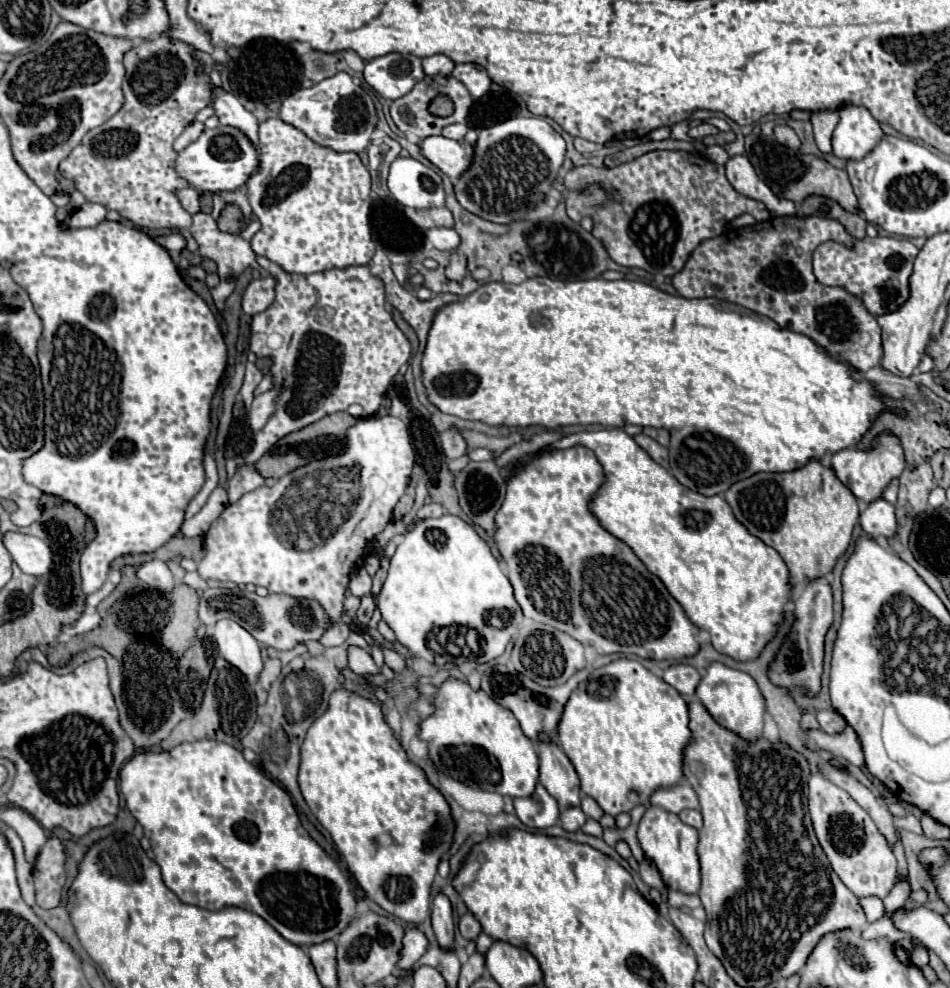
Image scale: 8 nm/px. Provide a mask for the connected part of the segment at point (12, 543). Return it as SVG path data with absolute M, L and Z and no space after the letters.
M4 532L2 542L22 572L36 578L48 574L52 566L52 552L44 540L22 532Z

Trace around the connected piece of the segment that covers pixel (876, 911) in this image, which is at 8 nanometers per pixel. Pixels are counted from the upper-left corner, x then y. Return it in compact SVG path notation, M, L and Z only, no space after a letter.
M862 898L860 904L864 906L868 922L874 922L874 920L878 920L878 918L884 916L884 906L882 906L880 898Z

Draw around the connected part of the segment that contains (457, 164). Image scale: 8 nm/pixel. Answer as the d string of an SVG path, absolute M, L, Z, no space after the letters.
M432 136L426 138L420 144L422 154L440 168L452 182L456 182L472 164L474 158L474 146L464 140L450 140L444 136Z

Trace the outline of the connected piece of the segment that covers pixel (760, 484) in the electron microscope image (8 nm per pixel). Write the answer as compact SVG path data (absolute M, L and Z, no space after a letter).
M816 458L792 472L758 472L744 478L732 484L724 498L750 534L768 542L782 556L792 584L826 576L834 568L838 556L852 542L852 530L860 514L858 500L850 488Z

